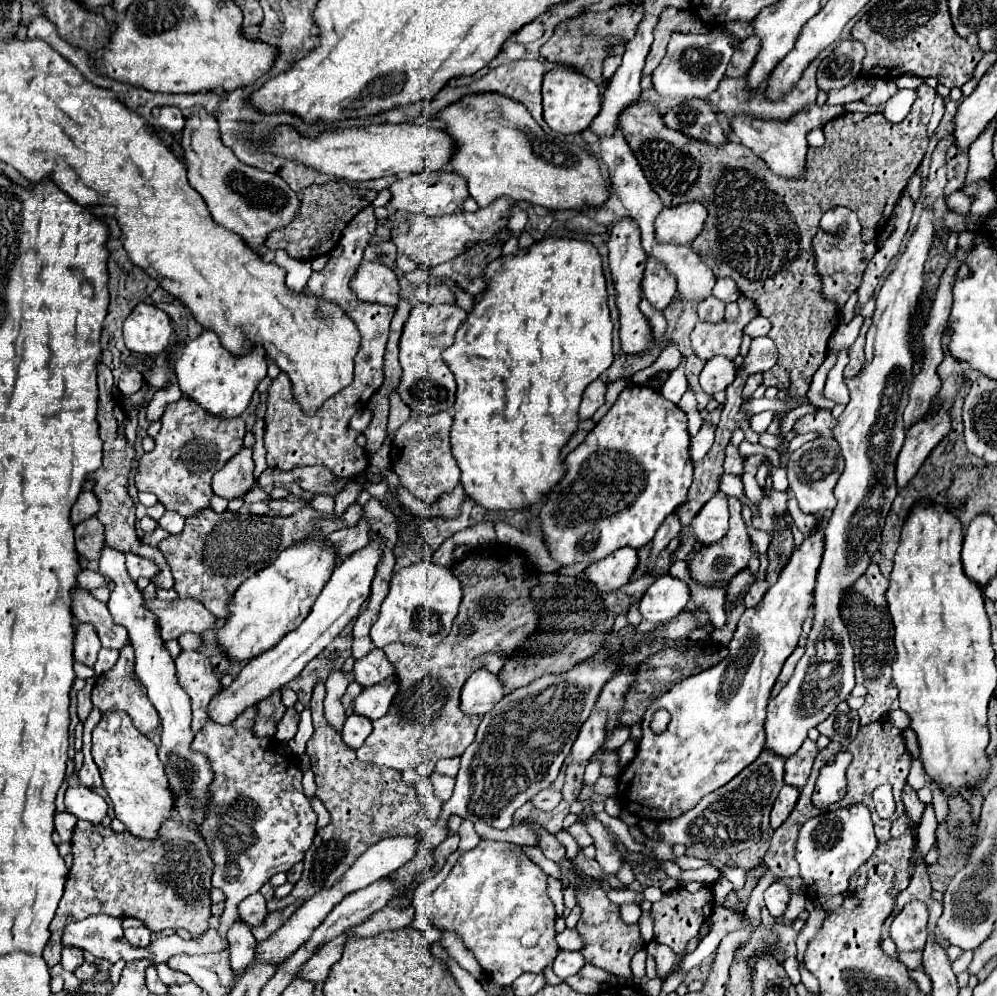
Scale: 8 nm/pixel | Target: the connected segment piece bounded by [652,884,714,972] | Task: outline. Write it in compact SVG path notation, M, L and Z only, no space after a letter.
M708 884L694 894L686 892L684 888L674 888L672 892L666 892L658 902L654 902L654 906L652 906L654 940L658 944L670 946L672 952L676 956L680 956L680 960L672 966L672 972L678 972L678 966L680 966L682 958L686 956L686 946L688 946L690 938L694 938L696 930L700 930L704 920L712 914L712 908L714 908L714 894L712 894L712 886L708 886Z

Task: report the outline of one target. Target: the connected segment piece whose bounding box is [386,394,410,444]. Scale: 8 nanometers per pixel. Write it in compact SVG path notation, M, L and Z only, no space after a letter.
M392 394L392 402L390 402L390 416L388 416L388 430L386 430L386 442L392 444L394 434L398 430L400 424L404 424L410 418L410 408L404 406L404 402L400 400L398 394Z

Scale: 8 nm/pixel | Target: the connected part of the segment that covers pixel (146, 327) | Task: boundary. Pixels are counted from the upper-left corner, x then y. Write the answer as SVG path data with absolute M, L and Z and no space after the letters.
M138 304L124 320L124 344L130 352L154 356L166 350L174 334L170 316L150 304Z

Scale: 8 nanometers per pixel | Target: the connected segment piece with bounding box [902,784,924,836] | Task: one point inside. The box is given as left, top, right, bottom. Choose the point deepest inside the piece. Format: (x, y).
(914, 808)

